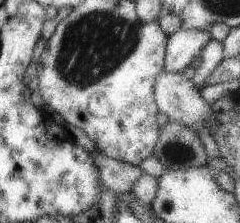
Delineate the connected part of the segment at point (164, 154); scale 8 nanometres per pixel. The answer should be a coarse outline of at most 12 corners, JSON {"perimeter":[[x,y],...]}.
{"perimeter":[[160,127],[154,156],[167,170],[209,163],[199,134]]}

